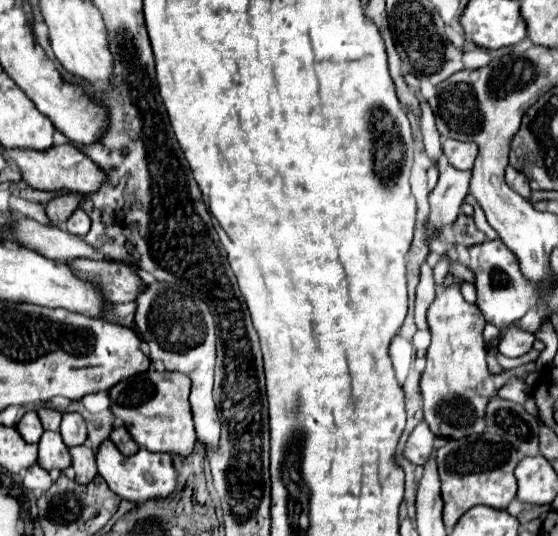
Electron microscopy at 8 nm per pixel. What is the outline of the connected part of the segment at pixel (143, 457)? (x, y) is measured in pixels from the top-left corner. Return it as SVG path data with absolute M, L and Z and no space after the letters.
M108 438L96 450L96 466L98 466L98 474L106 480L112 492L116 492L118 496L130 502L144 502L150 498L172 496L176 486L176 470L172 466L170 454L166 452L148 452L146 448L140 448L134 456L124 456L116 448L116 444Z

